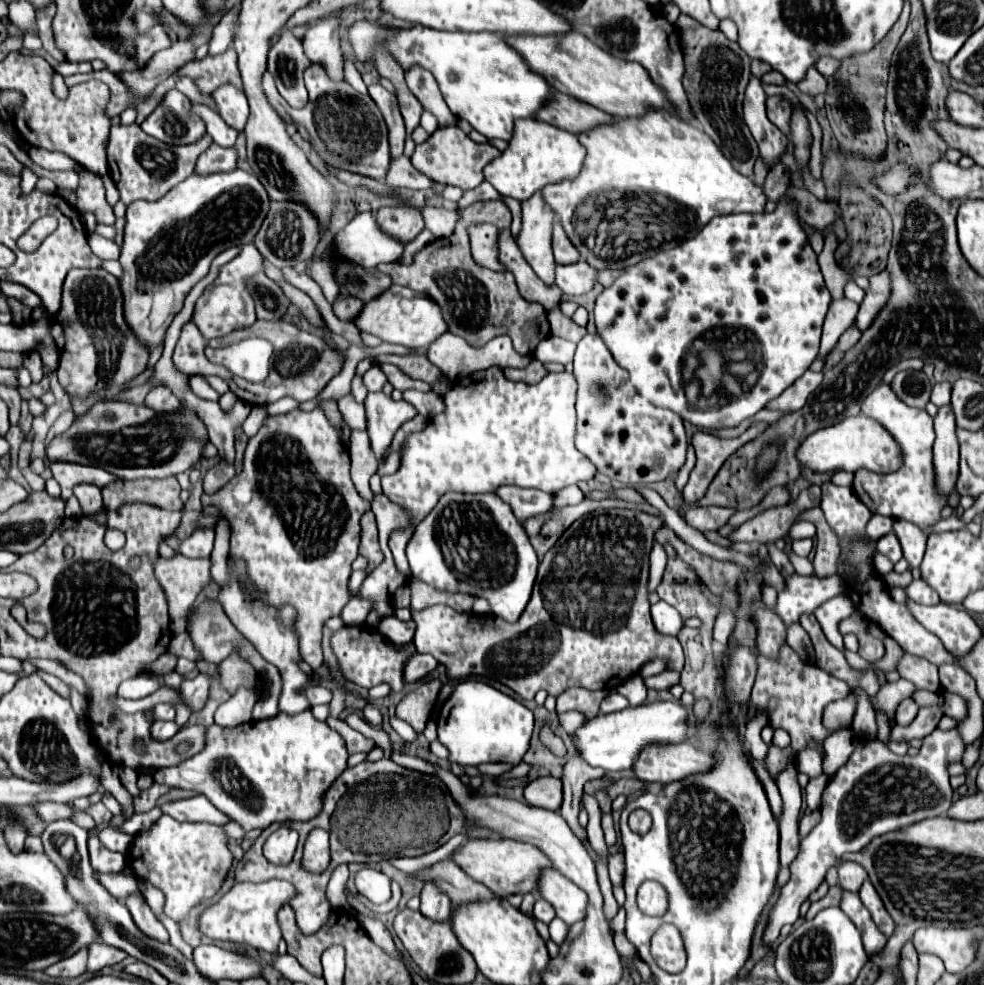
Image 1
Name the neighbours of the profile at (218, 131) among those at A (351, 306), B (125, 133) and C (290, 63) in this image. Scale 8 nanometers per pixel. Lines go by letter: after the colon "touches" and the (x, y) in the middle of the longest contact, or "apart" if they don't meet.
A: apart
B: touches (210, 136)
C: apart

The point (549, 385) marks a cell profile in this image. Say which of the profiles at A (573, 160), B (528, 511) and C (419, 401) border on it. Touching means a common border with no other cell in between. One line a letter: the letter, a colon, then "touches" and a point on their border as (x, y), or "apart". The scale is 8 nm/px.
A: apart
B: touches (523, 487)
C: touches (443, 408)

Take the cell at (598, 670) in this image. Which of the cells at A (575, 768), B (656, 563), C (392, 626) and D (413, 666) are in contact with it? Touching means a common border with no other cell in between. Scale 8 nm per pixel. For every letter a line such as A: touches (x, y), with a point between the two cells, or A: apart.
A: apart
B: touches (649, 567)
C: touches (415, 629)
D: touches (430, 654)

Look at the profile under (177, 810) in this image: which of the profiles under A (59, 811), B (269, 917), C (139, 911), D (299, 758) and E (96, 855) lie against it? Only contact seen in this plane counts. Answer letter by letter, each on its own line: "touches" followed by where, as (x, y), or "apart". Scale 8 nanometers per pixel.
A: apart
B: apart
C: apart
D: touches (214, 805)
E: apart

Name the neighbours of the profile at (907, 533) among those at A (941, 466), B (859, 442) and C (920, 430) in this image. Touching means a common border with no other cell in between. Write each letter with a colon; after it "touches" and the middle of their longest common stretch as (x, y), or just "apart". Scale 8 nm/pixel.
A: apart
B: apart
C: touches (910, 522)

